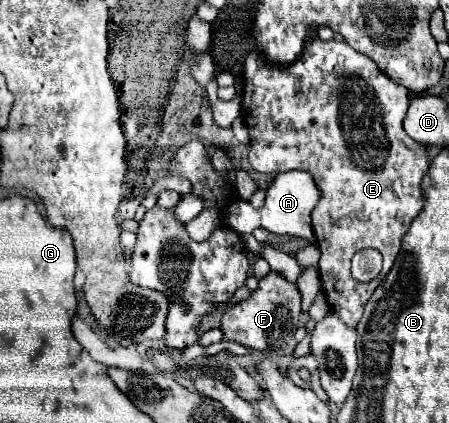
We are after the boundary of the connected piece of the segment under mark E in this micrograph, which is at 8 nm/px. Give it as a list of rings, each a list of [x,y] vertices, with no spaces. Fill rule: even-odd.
[[[315,37],[299,59],[289,65],[273,65],[265,61],[259,51],[251,51],[245,59],[243,75],[245,89],[241,109],[251,135],[249,163],[255,171],[267,175],[305,169],[313,177],[321,193],[313,209],[313,231],[321,249],[319,275],[323,293],[329,307],[339,313],[349,327],[355,327],[361,321],[365,303],[393,267],[405,231],[423,209],[421,179],[429,169],[429,151],[425,145],[413,141],[403,129],[409,91],[393,83],[373,59],[355,51],[345,41],[323,41],[319,37]],[[365,247],[373,247],[383,255],[383,269],[373,281],[359,283],[351,277],[351,257]]]

